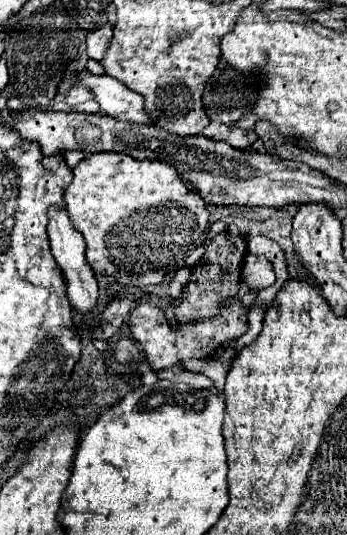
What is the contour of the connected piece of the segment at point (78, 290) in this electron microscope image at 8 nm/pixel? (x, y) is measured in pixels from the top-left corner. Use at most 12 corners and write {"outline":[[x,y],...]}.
{"outline":[[68,209],[48,213],[48,237],[70,303],[86,313],[98,283]]}

